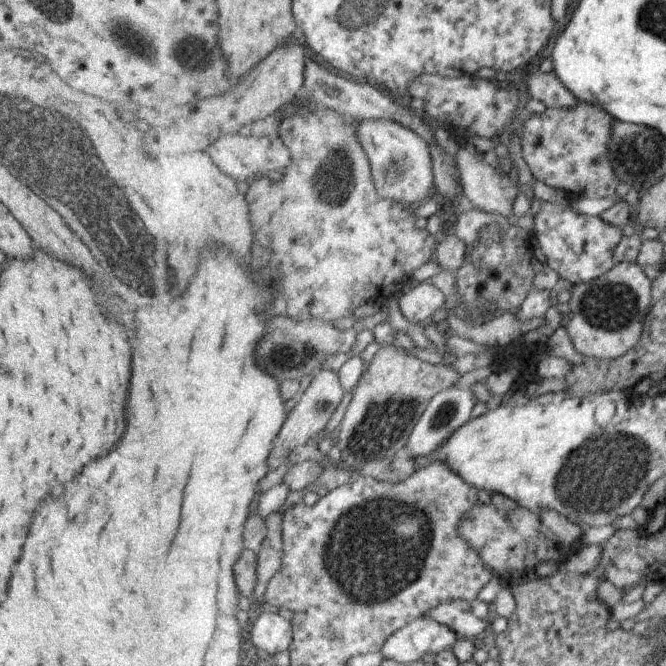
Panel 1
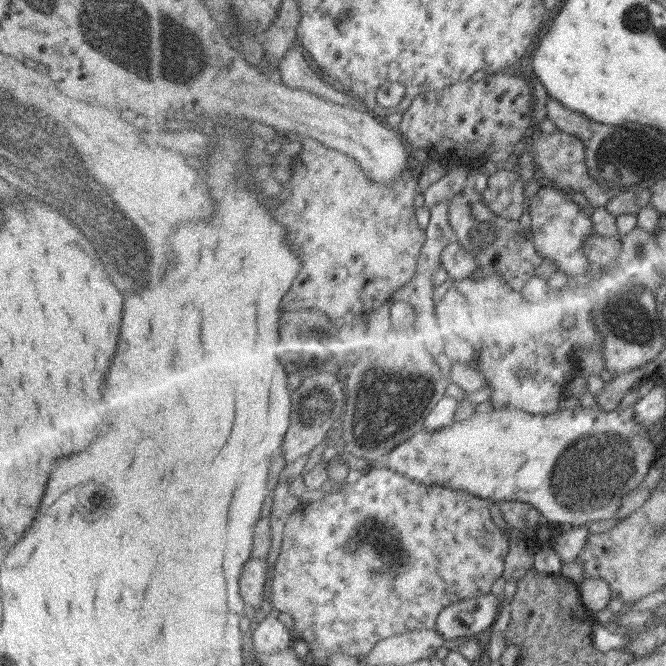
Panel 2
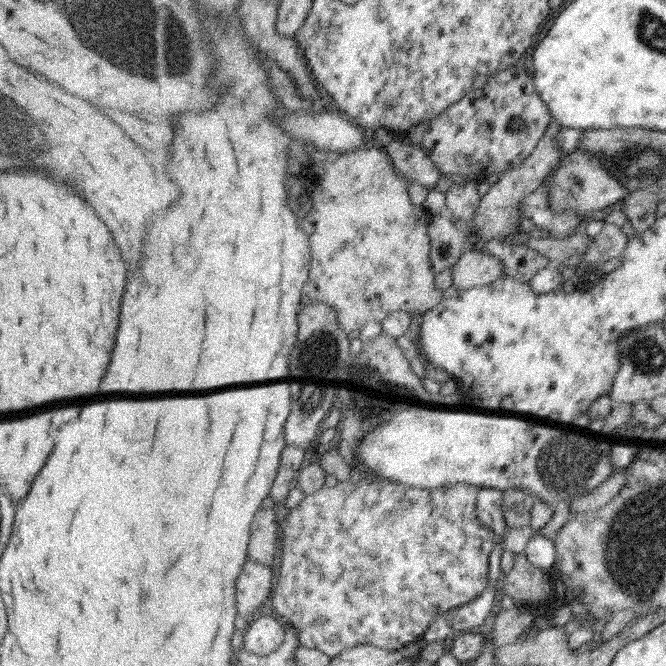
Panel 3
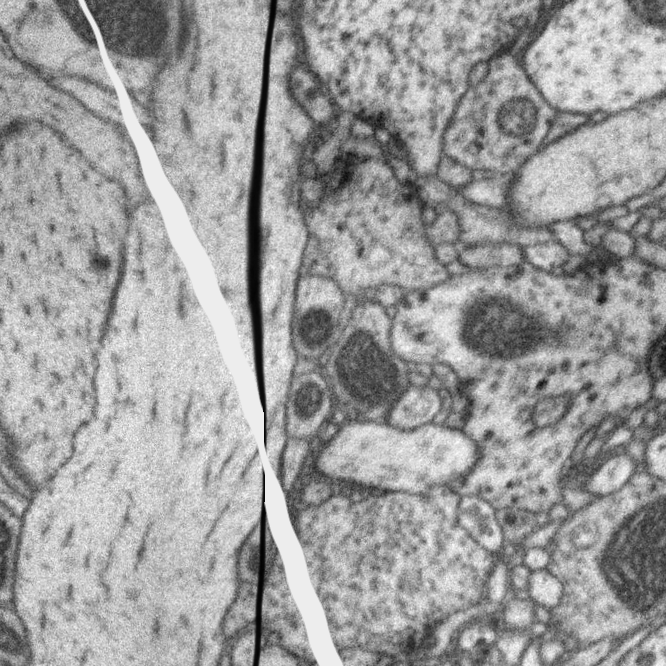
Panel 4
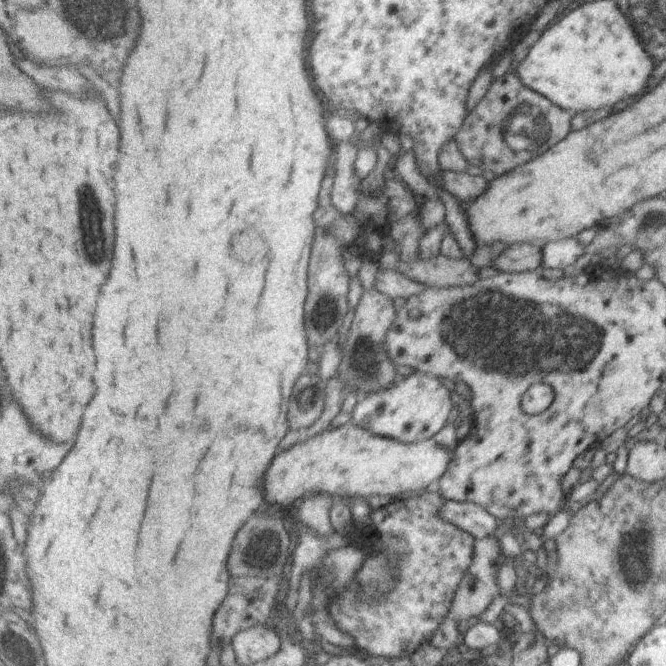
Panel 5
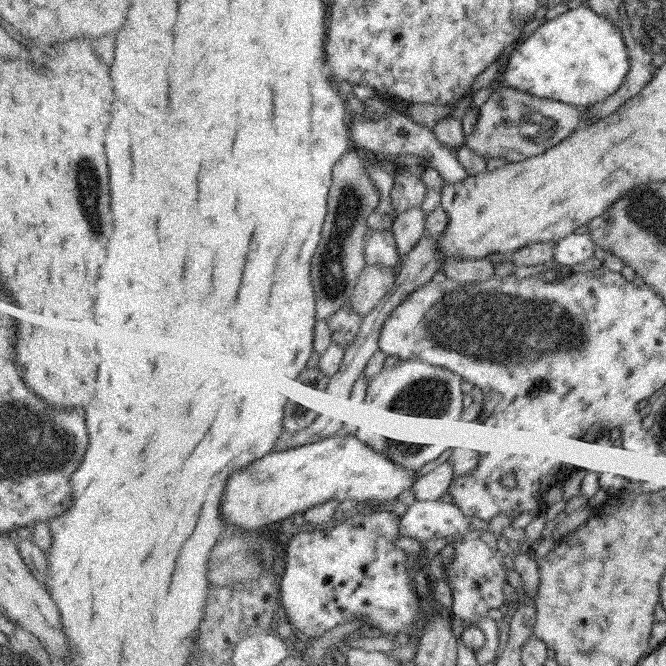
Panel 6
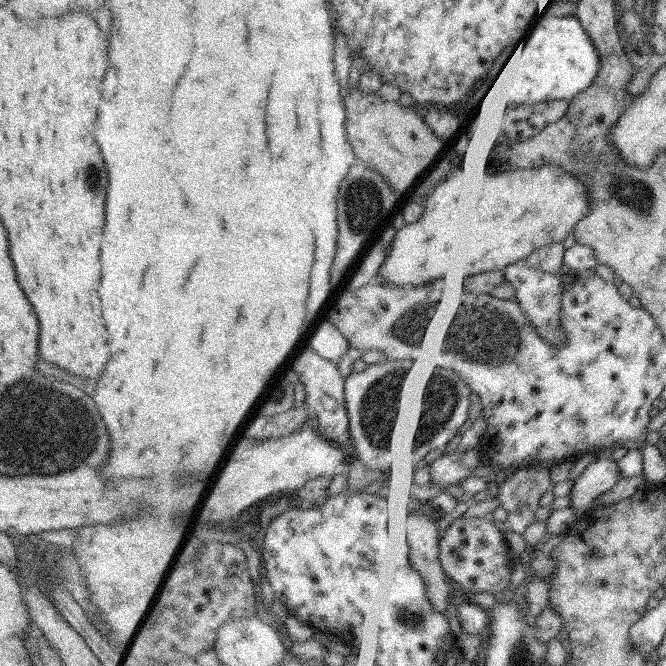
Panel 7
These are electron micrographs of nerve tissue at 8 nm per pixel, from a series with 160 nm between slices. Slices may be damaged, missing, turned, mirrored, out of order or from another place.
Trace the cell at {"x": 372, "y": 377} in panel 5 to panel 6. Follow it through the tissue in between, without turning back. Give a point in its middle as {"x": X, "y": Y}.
{"x": 377, "y": 281}

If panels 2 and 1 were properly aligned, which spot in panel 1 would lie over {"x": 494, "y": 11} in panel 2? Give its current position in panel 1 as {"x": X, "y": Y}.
{"x": 499, "y": 9}

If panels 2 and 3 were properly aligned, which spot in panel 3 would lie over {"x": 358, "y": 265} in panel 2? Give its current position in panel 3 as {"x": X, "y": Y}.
{"x": 363, "y": 276}

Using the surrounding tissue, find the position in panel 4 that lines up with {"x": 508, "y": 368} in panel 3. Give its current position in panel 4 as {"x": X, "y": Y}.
{"x": 508, "y": 349}

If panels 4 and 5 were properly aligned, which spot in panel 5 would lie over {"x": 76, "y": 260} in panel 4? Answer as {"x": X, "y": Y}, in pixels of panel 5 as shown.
{"x": 77, "y": 255}

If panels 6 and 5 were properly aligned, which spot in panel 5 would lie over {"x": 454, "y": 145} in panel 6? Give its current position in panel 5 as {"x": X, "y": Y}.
{"x": 452, "y": 152}

